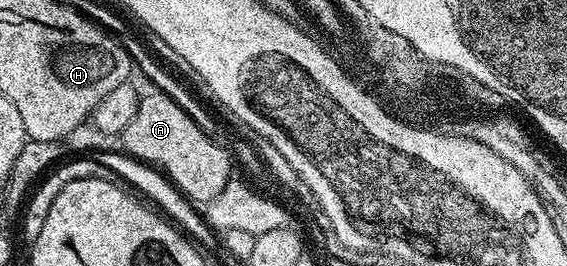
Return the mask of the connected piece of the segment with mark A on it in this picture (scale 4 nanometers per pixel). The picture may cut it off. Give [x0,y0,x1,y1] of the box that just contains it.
[119,92,235,204]

